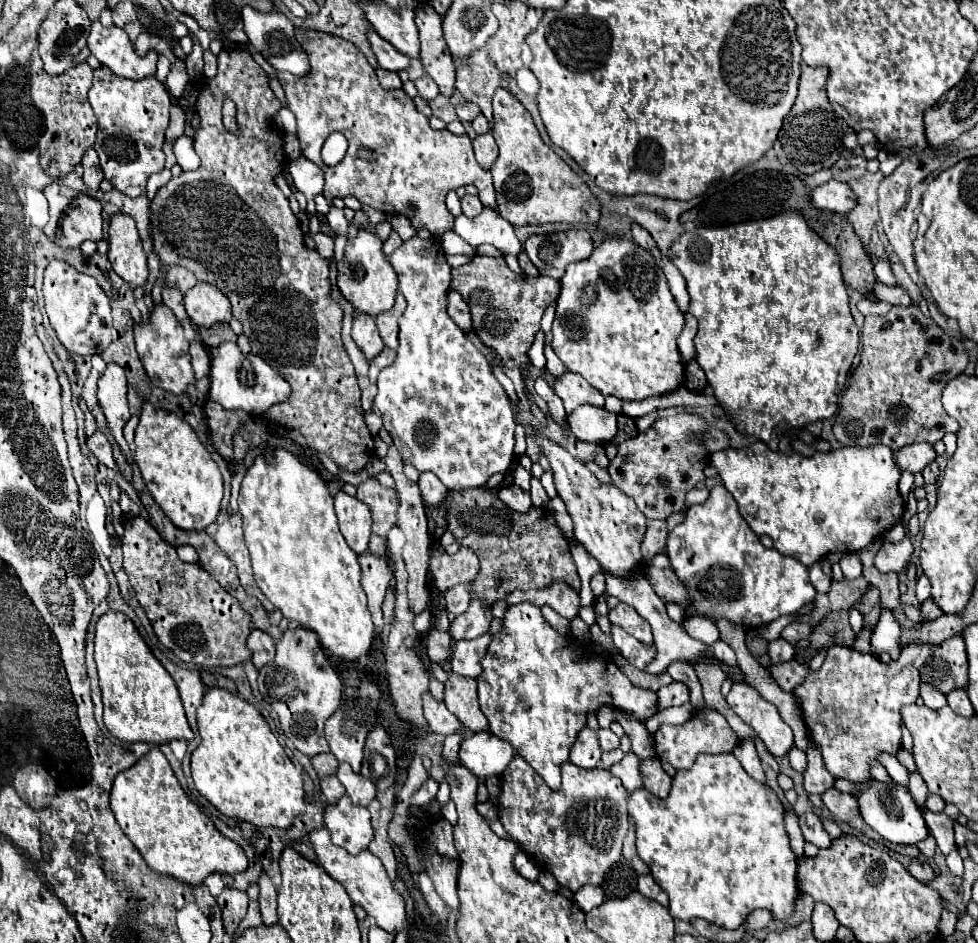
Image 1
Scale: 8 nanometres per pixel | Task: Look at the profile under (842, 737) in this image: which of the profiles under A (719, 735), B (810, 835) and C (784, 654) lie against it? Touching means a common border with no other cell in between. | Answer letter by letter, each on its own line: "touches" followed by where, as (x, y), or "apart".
A: apart
B: apart
C: apart

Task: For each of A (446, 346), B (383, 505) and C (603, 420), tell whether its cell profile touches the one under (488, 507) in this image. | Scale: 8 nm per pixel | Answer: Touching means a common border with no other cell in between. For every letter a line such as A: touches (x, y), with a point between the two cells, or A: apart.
A: touches (467, 488)
B: apart
C: apart

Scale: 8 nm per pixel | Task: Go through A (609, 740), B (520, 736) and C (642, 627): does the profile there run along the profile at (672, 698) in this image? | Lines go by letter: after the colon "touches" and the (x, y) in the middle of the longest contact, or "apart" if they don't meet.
A: apart
B: touches (657, 700)
C: apart

